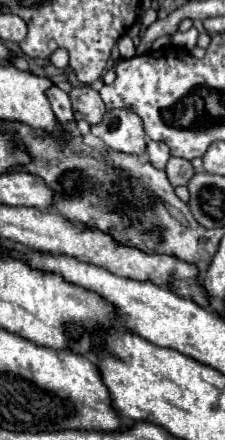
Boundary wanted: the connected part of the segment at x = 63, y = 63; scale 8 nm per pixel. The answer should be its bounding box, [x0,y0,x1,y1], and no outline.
[50,48,70,68]

